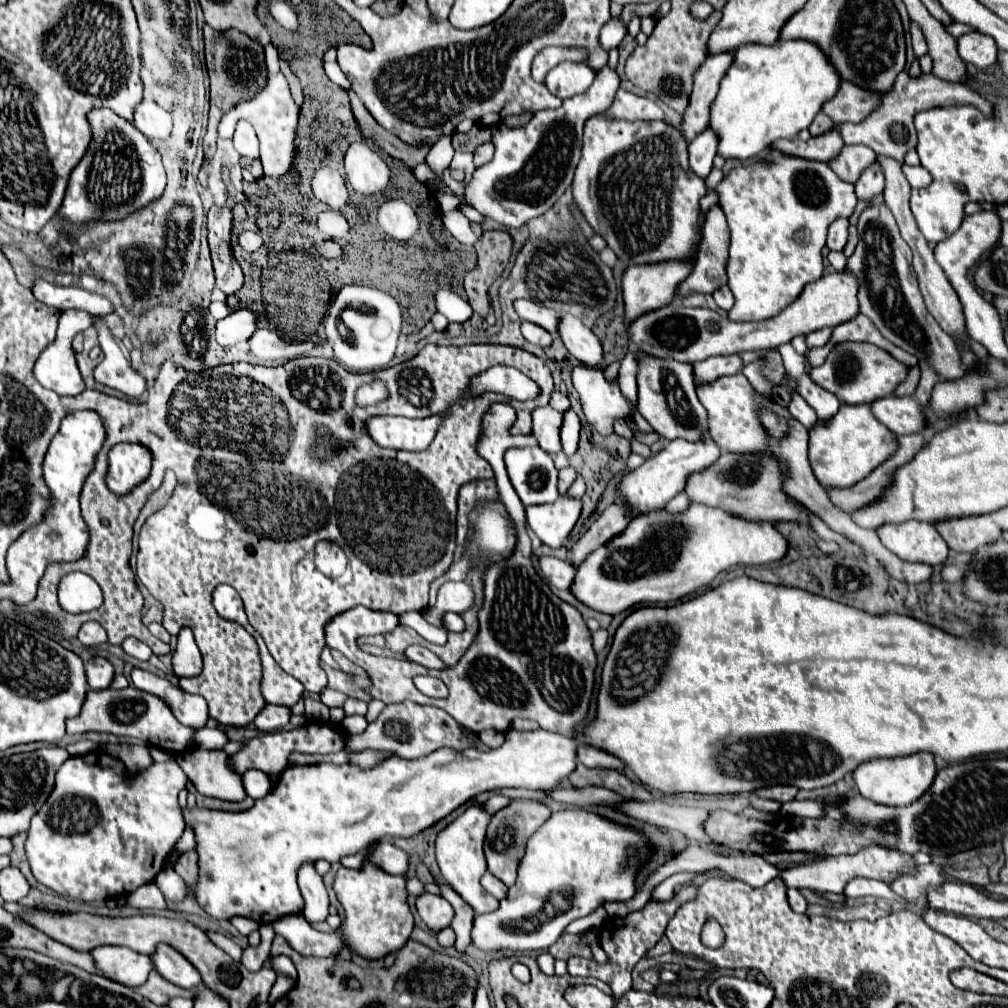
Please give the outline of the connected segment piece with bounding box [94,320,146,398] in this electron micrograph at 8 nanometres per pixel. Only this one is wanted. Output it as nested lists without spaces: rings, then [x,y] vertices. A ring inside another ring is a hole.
[[[99,320],[96,328],[100,346],[104,350],[104,360],[94,370],[96,382],[116,388],[128,398],[140,398],[146,390],[146,380],[130,366],[130,360],[122,354],[106,324]]]

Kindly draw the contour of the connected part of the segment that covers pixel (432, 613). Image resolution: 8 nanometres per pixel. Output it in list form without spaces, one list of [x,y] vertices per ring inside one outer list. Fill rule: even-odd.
[[[444,582],[438,590],[436,606],[432,606],[424,618],[434,626],[442,628],[440,618],[444,612],[462,614],[466,612],[466,606],[472,606],[472,604],[474,604],[474,590],[468,582]]]

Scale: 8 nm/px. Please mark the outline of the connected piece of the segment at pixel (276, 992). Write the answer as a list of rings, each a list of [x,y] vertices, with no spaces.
[[[278,976],[278,980],[276,980],[276,984],[274,984],[274,988],[272,988],[272,992],[270,992],[270,998],[268,998],[268,1004],[272,1006],[280,996],[284,996],[290,988],[294,986],[294,982],[288,978],[288,976]]]

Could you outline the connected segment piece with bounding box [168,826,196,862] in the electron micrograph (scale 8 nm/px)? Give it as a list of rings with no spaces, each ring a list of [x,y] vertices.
[[[190,826],[186,827],[182,838],[176,844],[176,850],[168,856],[168,862],[174,862],[176,856],[180,856],[184,850],[196,850],[196,840],[194,840],[194,830]]]

